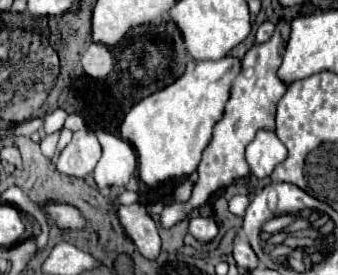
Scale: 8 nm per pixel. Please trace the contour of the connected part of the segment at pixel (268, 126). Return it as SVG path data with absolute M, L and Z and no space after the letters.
M280 17L276 23L274 35L266 43L254 43L248 53L242 59L242 71L234 79L232 85L232 95L226 103L222 119L214 127L214 139L208 145L208 149L202 155L202 161L198 165L198 181L194 185L192 197L186 203L174 203L172 207L164 207L160 221L164 227L172 227L180 219L188 217L190 209L196 209L208 201L208 197L218 191L224 185L230 185L234 177L244 177L248 175L248 164L245 159L246 145L254 139L260 129L274 131L274 117L276 117L276 105L286 93L286 83L278 79L278 67L282 63L282 55L286 51L286 39L290 37L290 23L292 19Z

